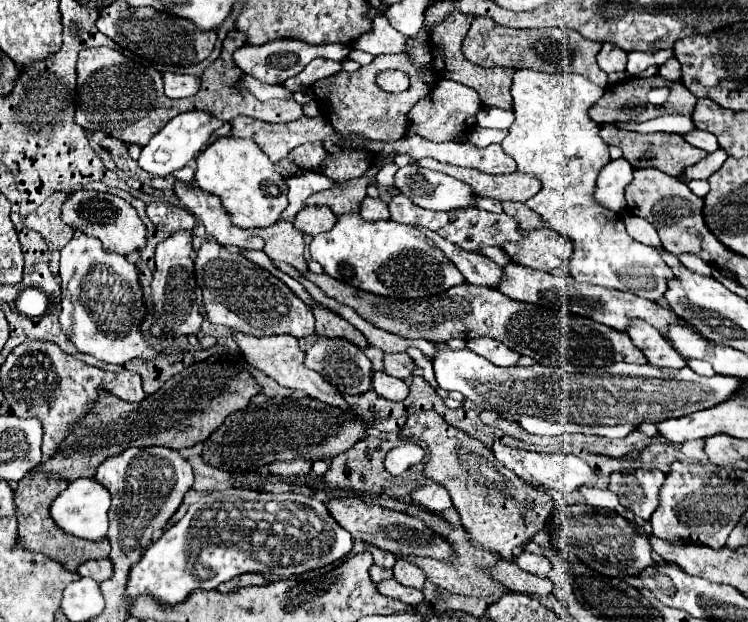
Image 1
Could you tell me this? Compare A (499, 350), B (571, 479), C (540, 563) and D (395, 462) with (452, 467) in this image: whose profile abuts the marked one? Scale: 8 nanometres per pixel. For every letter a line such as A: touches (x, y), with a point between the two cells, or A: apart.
A: apart
B: touches (510, 469)
C: touches (515, 553)
D: touches (420, 445)

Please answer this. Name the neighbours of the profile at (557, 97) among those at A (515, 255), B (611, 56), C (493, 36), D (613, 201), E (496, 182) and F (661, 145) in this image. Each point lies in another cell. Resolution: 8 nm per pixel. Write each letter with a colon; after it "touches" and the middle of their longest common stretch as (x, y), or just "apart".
A: touches (563, 237)
B: apart
C: touches (560, 73)
D: touches (594, 189)
E: touches (535, 177)
F: touches (601, 137)

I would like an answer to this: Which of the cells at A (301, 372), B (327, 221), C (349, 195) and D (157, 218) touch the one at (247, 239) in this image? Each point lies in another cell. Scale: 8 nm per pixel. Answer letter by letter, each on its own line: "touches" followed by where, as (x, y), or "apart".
A: apart
B: apart
C: apart
D: touches (193, 214)

